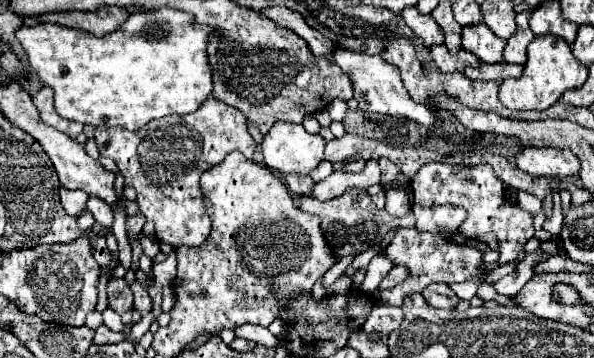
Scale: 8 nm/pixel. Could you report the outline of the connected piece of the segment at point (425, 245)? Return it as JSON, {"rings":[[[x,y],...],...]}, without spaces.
{"rings":[[[398,228],[392,244],[386,248],[386,258],[390,258],[392,262],[402,264],[410,270],[410,276],[406,278],[406,282],[385,290],[383,302],[390,306],[400,306],[404,296],[414,294],[414,292],[422,292],[432,282],[444,282],[444,284],[464,282],[468,278],[484,278],[488,272],[488,270],[480,268],[484,252],[480,252],[478,248],[458,244],[452,238],[442,236],[442,234],[420,232],[416,228]]]}

